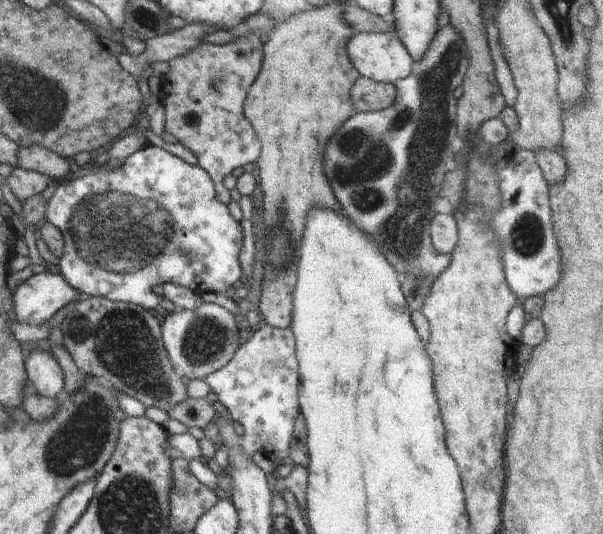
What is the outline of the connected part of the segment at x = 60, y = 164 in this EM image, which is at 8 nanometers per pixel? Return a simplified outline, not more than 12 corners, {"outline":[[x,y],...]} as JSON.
{"outline":[[39,145],[20,147],[17,166],[64,180],[69,162]]}

